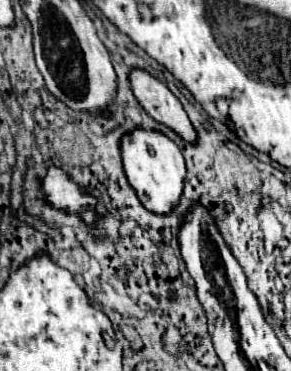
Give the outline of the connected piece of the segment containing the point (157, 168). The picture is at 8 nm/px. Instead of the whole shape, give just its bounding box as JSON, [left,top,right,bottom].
[121,128,185,214]

